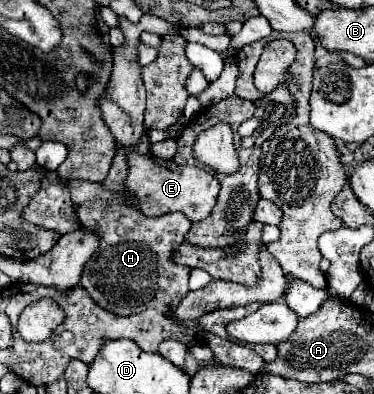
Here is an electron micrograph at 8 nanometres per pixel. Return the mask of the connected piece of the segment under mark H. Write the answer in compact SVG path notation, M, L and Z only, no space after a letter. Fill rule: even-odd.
M148 136L140 138L136 146L118 146L110 174L102 182L106 190L112 190L116 200L108 202L96 198L80 204L78 208L80 224L90 230L98 230L102 234L100 248L86 262L80 284L100 308L116 316L130 316L146 308L156 308L164 314L172 314L180 304L180 300L188 294L190 268L176 264L172 260L172 250L174 246L180 246L184 242L184 236L190 230L192 222L184 214L148 218L140 214L140 208L136 206L136 200L132 196L124 196L126 194L124 182L128 176L126 154L128 152L150 154L150 146L152 144Z

